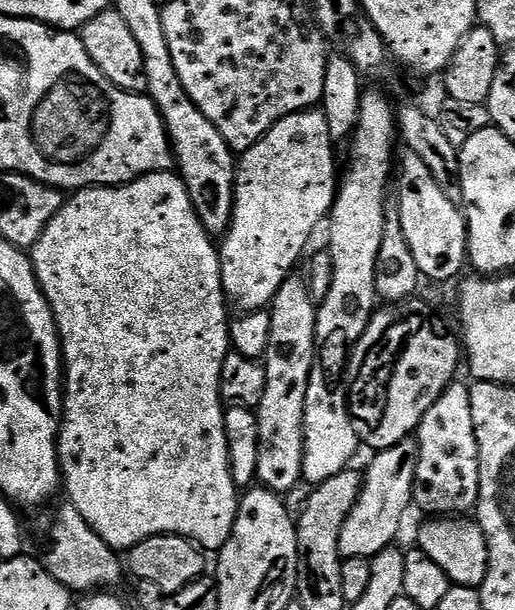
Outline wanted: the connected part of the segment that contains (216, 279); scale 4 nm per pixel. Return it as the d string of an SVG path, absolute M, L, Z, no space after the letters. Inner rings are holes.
M155 171L152 175L143 175L132 183L115 187L87 187L74 195L77 195L74 199L66 198L62 202L59 213L47 224L39 241L31 249L37 284L51 305L57 331L61 334L63 418L59 423L57 459L61 463L63 491L69 494L71 506L79 509L79 517L83 517L83 521L87 521L87 525L91 525L91 529L118 553L128 552L130 547L152 535L182 535L185 539L192 539L206 552L220 552L221 546L233 532L239 489L229 468L226 408L221 397L221 370L226 355L231 351L231 315L225 312L227 300L221 288L218 244L199 221L185 182L180 174L173 171Z

